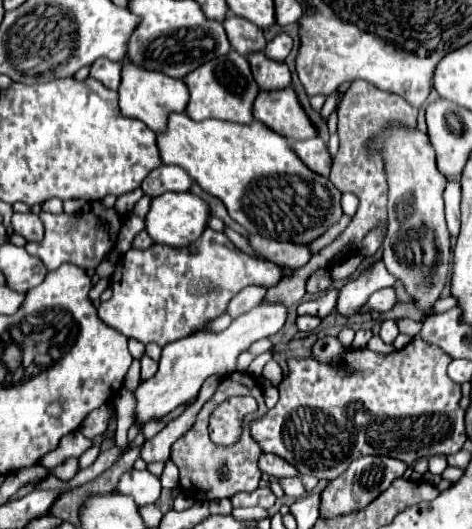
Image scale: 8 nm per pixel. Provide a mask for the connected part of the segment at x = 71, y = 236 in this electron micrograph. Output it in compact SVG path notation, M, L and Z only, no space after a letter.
M88 202L82 210L74 214L52 214L52 212L40 212L40 218L44 222L44 238L40 242L28 242L26 250L28 254L38 256L48 270L56 270L64 262L72 262L80 268L96 268L104 256L114 248L122 216L114 208L106 208L102 202Z

